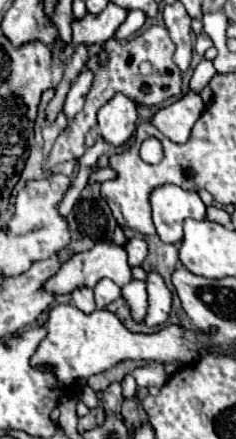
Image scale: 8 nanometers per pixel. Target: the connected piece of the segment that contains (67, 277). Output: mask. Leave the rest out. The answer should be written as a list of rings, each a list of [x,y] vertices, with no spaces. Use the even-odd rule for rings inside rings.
[[[102,241],[96,247],[92,247],[90,251],[84,251],[84,253],[74,255],[70,261],[66,261],[60,267],[58,275],[54,275],[46,283],[46,289],[48,291],[54,291],[58,295],[64,295],[64,293],[72,293],[72,289],[76,289],[80,285],[94,287],[104,277],[112,279],[120,287],[124,287],[124,285],[128,285],[132,281],[132,271],[130,271],[130,265],[128,265],[128,253],[126,253],[126,247],[124,245],[116,245],[112,241]]]

